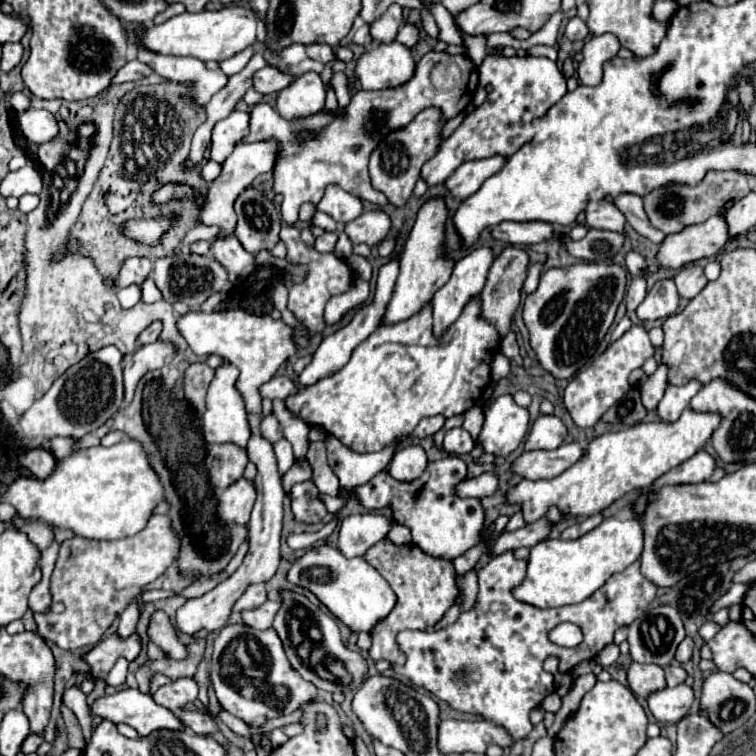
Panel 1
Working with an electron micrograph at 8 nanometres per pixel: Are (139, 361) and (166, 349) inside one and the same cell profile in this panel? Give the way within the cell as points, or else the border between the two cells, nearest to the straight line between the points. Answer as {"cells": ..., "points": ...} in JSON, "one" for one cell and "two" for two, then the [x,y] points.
{"cells":"one","points":[[152,355]]}

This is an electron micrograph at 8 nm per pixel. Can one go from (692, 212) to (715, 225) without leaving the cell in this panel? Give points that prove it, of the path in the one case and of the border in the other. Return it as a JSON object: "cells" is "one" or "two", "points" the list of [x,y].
{"cells":"two","points":[[666,236],[679,234],[688,226],[706,222],[710,216],[724,215]]}

